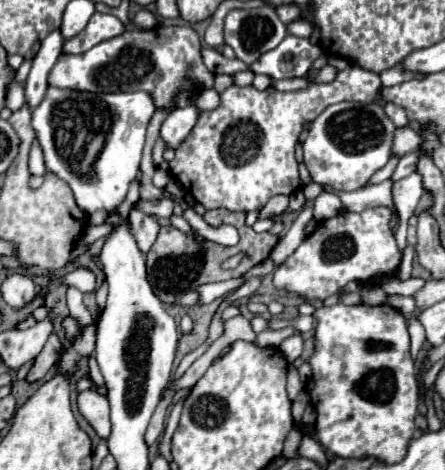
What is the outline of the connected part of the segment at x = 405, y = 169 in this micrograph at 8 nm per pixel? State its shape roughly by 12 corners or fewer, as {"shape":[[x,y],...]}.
{"shape":[[420,150],[398,162],[392,180],[410,176],[416,170]]}

